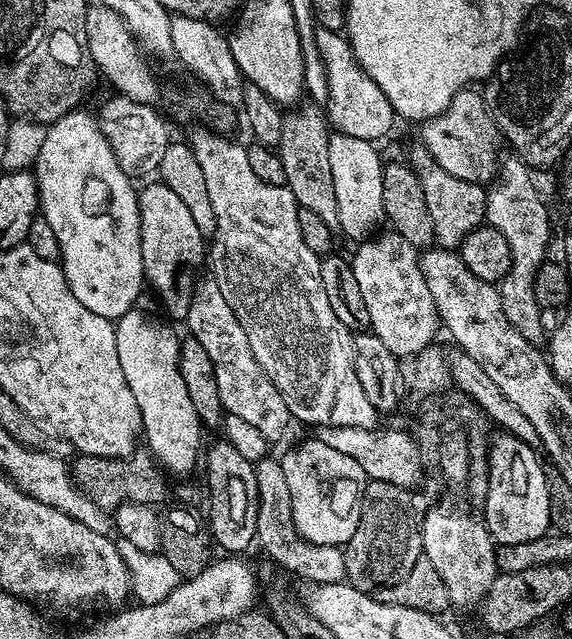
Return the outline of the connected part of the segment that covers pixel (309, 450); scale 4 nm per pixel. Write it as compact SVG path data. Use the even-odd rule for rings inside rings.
M318 440L299 443L294 450L286 452L285 458L282 457L280 463L291 490L291 512L293 513L294 528L301 538L311 545L344 547L359 524L363 487L367 482L363 468L351 456L343 455L338 449L329 448L327 444Z

